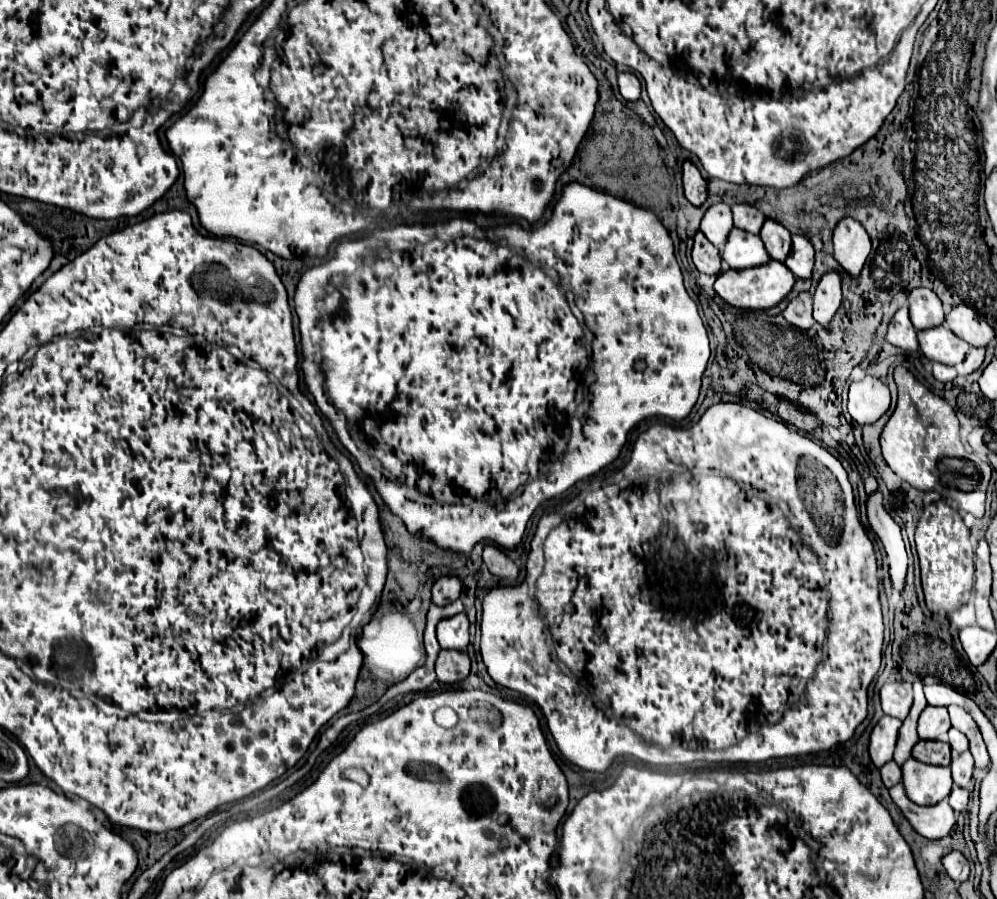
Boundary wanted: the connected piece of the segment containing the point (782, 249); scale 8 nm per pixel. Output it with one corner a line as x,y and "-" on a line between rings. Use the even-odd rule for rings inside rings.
766,219
764,227
760,231
760,239
762,239
770,259
784,261
788,257
792,239
790,239
790,233
784,231
784,227
780,223
774,223
772,219

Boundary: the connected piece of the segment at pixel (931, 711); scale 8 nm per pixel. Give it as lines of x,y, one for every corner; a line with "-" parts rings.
926,707
918,719
918,737
928,741
946,739
950,727
952,725
946,707

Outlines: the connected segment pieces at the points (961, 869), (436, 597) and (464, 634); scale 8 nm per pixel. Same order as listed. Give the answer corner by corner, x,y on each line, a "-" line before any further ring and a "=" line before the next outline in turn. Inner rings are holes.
952,851
946,857
942,857
942,865
946,869
946,873
956,881
962,883
968,879
970,875
970,863
966,861
966,857
960,851
=
440,577
432,587
432,603
438,607
450,605
460,597
462,583
458,577
=
458,613
450,619
438,623
438,643
442,649
466,649
470,643
468,633
468,617
466,613

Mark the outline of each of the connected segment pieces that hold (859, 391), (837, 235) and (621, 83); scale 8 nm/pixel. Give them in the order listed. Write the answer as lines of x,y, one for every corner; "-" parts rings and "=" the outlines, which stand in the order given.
864,377
850,385
848,413
858,425
876,423
890,407
890,393
884,393
884,383
876,377
=
842,219
834,229
834,259
840,263
840,267
850,275
858,277
868,255
870,255
870,237
866,229
854,221
854,219
=
620,73
618,75
618,89
626,101
638,101
640,99
640,81
632,73

